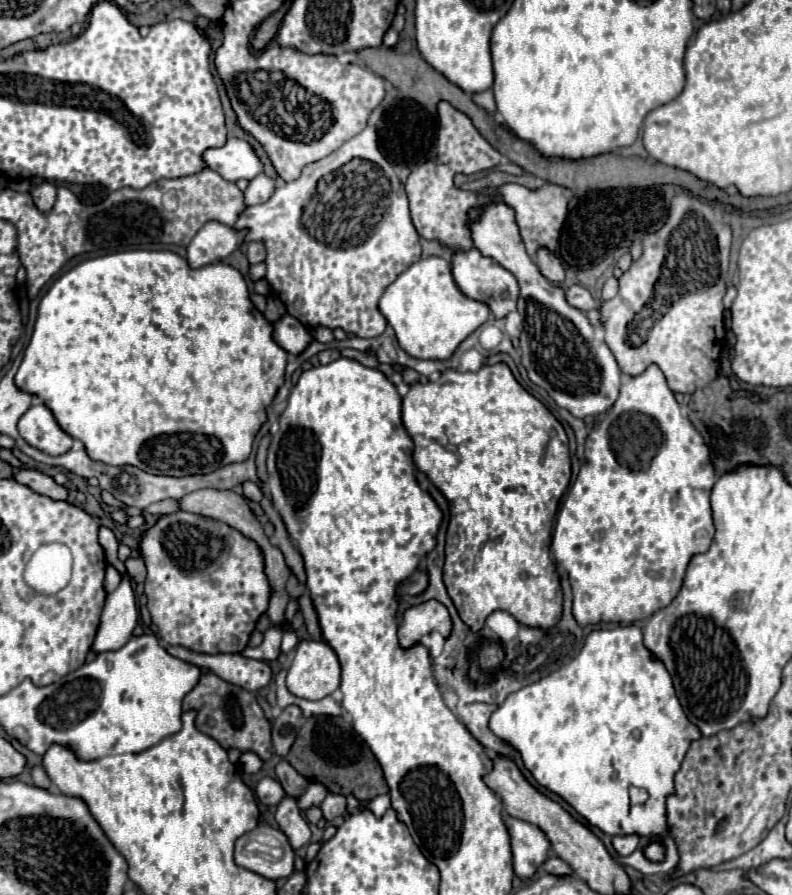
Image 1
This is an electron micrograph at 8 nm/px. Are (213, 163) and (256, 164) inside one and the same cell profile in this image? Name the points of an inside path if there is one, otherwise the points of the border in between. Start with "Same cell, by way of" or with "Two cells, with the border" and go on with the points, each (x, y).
Same cell, by way of (213, 161)

